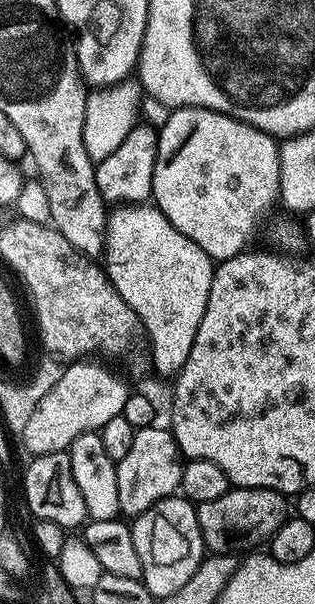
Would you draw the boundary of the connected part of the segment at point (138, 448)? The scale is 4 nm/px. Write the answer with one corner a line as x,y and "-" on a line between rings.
161,425
143,426
135,429
132,448
128,456
116,463
116,485
120,487
120,508
122,514
137,516
161,498
171,497
181,487
183,455
178,449
174,435

